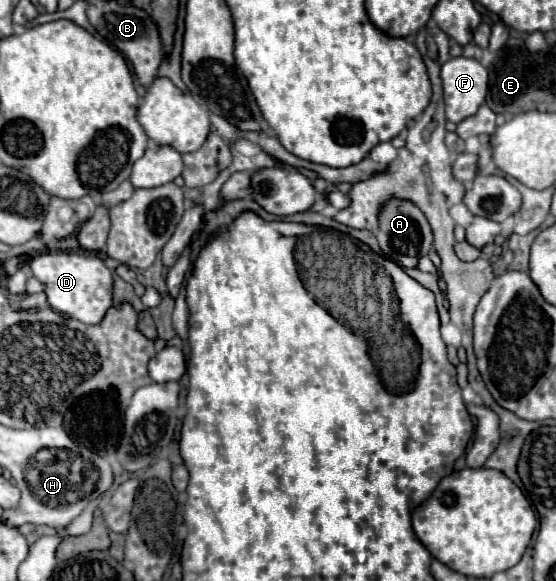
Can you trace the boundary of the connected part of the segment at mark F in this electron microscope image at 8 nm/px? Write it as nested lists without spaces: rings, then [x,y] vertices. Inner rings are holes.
[[[454,57],[440,69],[446,117],[460,123],[472,117],[484,103],[488,93],[488,71],[480,61],[468,57]]]

